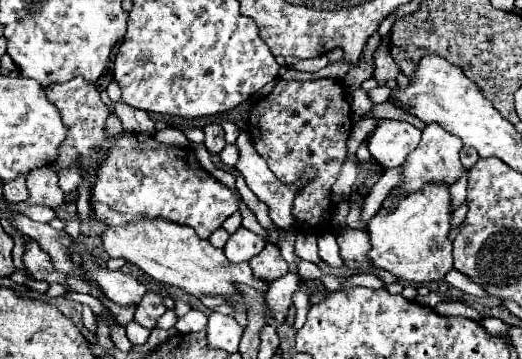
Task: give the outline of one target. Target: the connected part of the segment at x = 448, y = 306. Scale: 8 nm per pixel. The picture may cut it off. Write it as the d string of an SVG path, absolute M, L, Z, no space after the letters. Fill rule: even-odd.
M440 302L434 310L443 316L461 316L475 321L481 321L480 314L473 308L468 307L460 302Z

